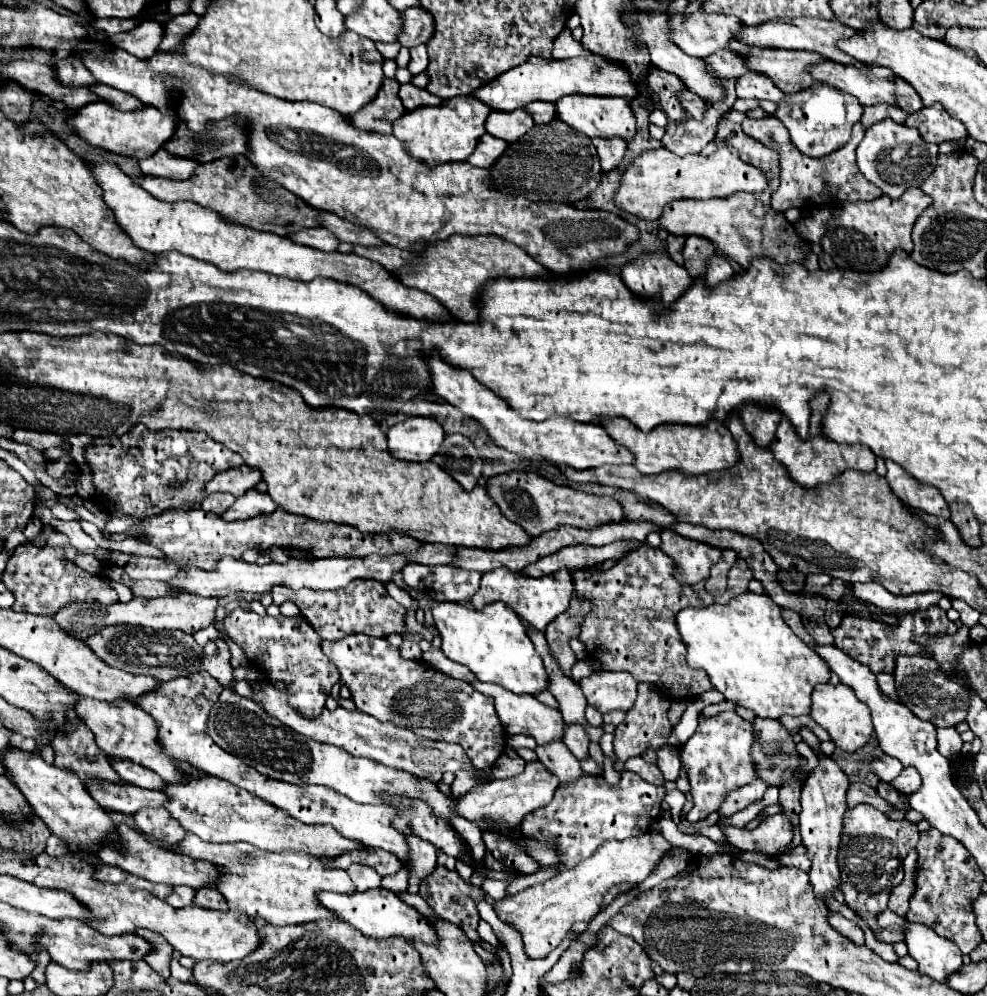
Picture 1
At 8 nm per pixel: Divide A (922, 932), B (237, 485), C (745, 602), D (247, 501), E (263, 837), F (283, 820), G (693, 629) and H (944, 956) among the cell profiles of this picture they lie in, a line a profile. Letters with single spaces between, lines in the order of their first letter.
A H
B
C G
D
E F

